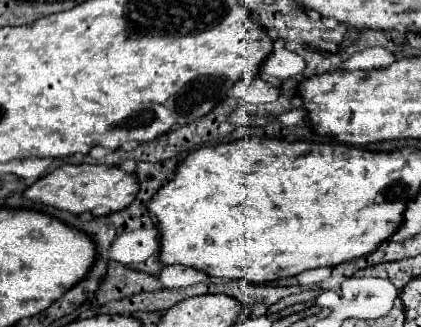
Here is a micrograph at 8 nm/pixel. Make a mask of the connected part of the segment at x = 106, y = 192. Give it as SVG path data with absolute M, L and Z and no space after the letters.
M62 164L54 172L46 174L38 182L34 182L24 196L42 202L46 206L54 206L58 210L68 210L74 214L90 212L94 216L112 214L116 210L128 208L136 194L140 192L140 182L136 182L136 174L124 172L120 166L94 166L94 164Z

